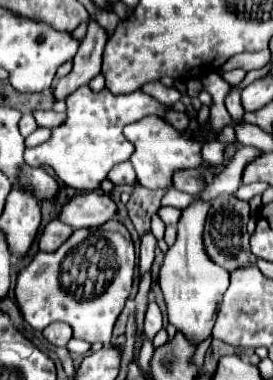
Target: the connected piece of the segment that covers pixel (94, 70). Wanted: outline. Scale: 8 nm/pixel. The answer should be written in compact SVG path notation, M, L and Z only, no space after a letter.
M91 20L87 36L79 46L77 56L73 58L73 70L65 78L59 78L59 82L53 86L55 100L67 98L71 92L75 92L83 84L89 84L101 72L101 54L105 42L107 32L97 22Z

